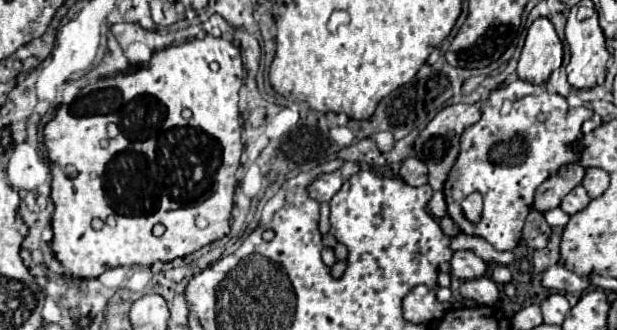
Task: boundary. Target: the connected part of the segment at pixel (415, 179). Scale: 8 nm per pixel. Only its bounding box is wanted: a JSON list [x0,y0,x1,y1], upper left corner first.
[400,157,428,187]

